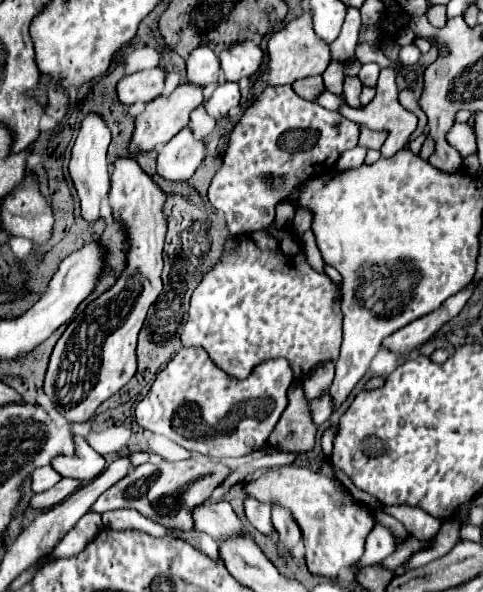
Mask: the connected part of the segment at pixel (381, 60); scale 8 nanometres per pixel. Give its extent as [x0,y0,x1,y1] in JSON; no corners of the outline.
[356,44,392,68]

